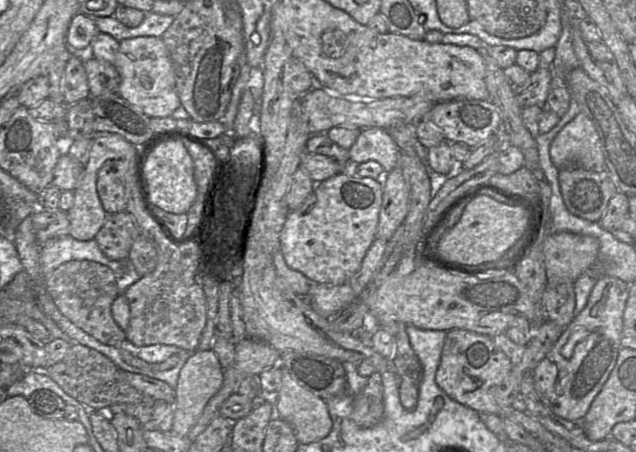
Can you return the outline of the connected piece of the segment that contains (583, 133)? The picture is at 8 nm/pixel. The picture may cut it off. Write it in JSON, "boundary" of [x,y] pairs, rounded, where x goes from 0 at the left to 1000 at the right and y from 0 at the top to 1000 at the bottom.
{"boundary":[[[915,248],[893,270],[869,308],[865,345],[879,376],[953,376],[942,299],[932,270]]]}

